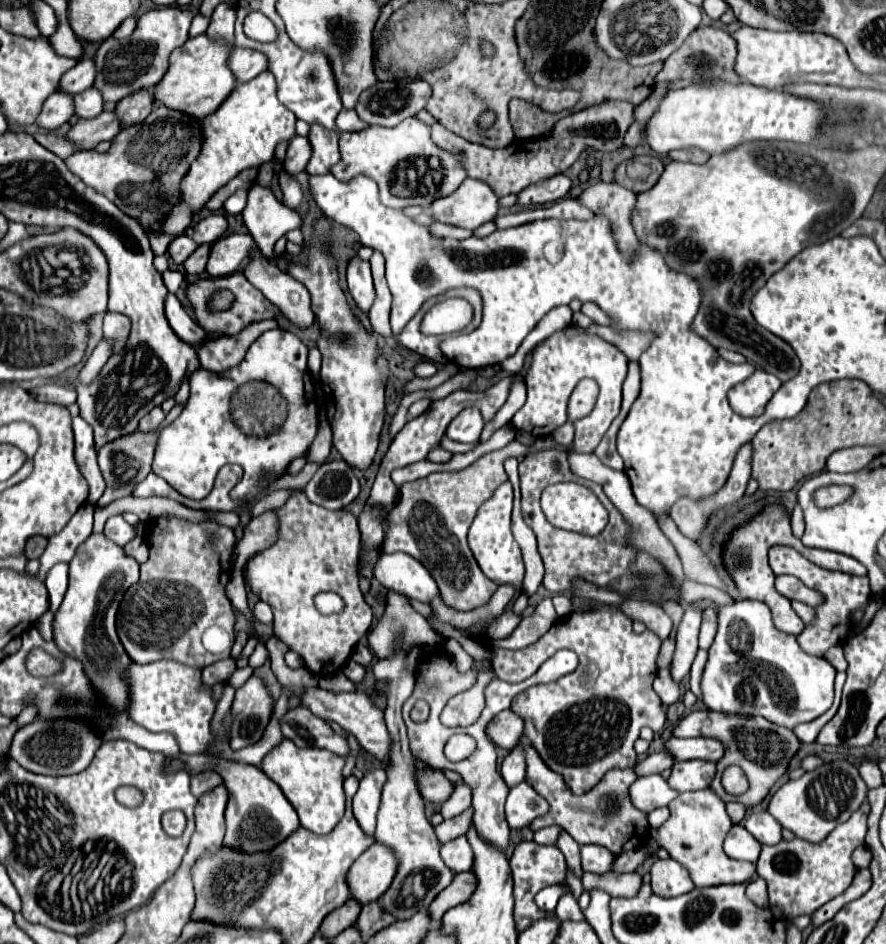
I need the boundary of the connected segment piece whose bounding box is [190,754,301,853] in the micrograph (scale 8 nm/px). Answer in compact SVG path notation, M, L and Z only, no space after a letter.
M207 754L191 757L195 757L195 761L191 759L191 775L208 769L217 771L225 781L225 787L229 789L229 803L225 809L227 833L223 839L223 847L231 847L245 853L271 851L301 827L293 805L287 801L279 785L271 781L259 767L237 763L237 761L225 761Z

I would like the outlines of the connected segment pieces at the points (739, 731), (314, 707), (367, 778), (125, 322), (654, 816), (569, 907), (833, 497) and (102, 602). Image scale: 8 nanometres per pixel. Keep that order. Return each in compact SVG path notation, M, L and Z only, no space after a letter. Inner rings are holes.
M709 709L693 711L685 719L681 719L679 725L675 727L673 735L675 737L715 737L715 739L721 739L727 749L725 749L723 759L717 763L717 775L711 783L711 789L715 793L719 793L719 797L723 801L739 801L747 807L753 807L765 799L765 795L775 785L775 781L787 771L791 757L799 749L799 739L787 727L779 727L779 725L775 725L763 717L729 715L729 713L709 711ZM729 765L739 765L745 771L747 779L757 779L757 781L749 781L749 789L743 795L737 795L737 797L729 795L721 785L721 775Z
M319 687L315 689L307 689L301 697L301 705L309 707L315 715L319 715L325 721L335 721L339 727L351 731L359 745L369 751L385 769L389 767L389 753L391 753L391 735L387 733L387 725L383 719L383 711L369 699L369 695L365 691L351 691L351 693L339 693L333 695L329 691L323 691Z
M381 767L369 771L359 781L359 791L353 797L353 813L361 829L371 835L375 831L375 817L381 803L381 791L387 781L387 775Z
M105 313L105 321L103 321L103 333L105 337L117 337L117 339L127 339L131 329L131 321L125 315L119 313Z
M659 807L649 813L649 825L651 827L661 827L669 819L669 807Z
M565 889L565 893L561 895L561 899L557 903L557 909L555 909L555 915L561 921L585 921L585 915L581 913L581 909L577 905L577 899L575 899L571 889Z
M829 485L829 487L821 487L817 499L819 499L819 507L827 509L831 505L845 503L851 495L853 495L853 487L849 485Z
M91 533L75 551L71 563L69 563L69 589L65 593L65 599L55 613L53 619L53 637L59 645L59 649L71 657L77 657L83 661L85 671L91 679L91 683L99 689L99 693L105 697L107 705L115 705L119 709L127 707L127 689L121 681L121 673L125 671L127 663L131 659L127 657L125 649L121 647L121 641L117 637L115 629L115 615L119 609L119 603L125 595L125 591L139 579L139 563L123 551L123 547L111 543L103 533Z

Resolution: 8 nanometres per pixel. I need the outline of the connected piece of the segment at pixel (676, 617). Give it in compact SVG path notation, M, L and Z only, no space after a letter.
M674 601L664 602L662 608L673 620L673 631L670 633L669 638L675 639L679 623L683 617L683 608Z

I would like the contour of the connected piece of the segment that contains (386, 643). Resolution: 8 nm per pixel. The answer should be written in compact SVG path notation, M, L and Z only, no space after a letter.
M389 591L385 615L377 623L377 627L369 633L369 647L375 651L379 659L383 659L391 655L395 647L393 643L399 633L403 641L407 641L403 643L407 645L407 649L413 649L417 645L439 645L439 643L443 645L445 643L445 637L437 635L429 627L429 623L419 613L415 613L407 597L403 597L401 593Z

